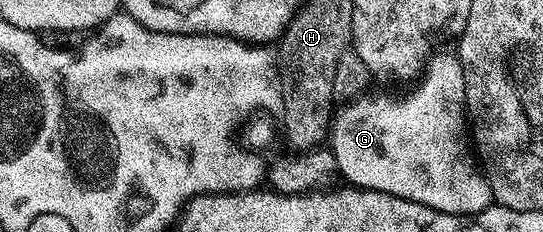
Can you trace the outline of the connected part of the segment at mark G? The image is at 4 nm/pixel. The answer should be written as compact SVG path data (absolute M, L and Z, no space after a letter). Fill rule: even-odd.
M438 49L430 57L414 90L402 98L393 94L362 93L346 101L332 115L328 127L327 149L333 156L336 173L346 178L350 187L358 190L387 192L408 202L435 208L444 214L481 216L493 202L493 193L484 173L471 157L471 146L467 141L467 111L465 109L465 81L463 68L456 53Z

